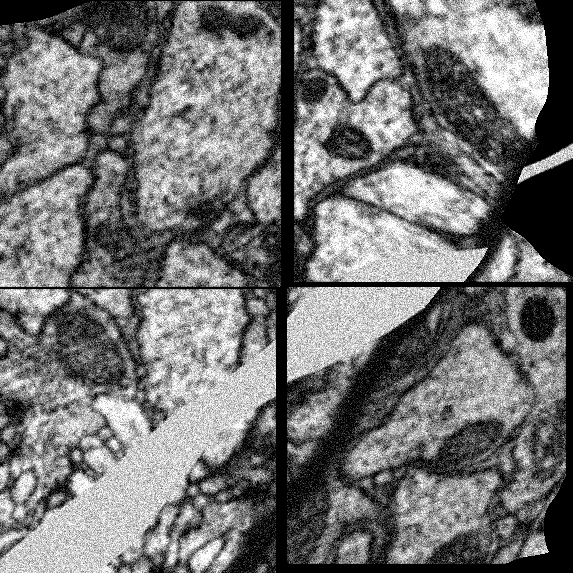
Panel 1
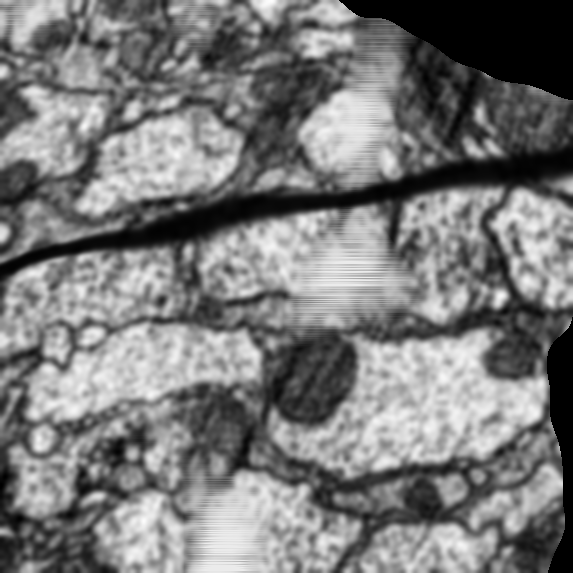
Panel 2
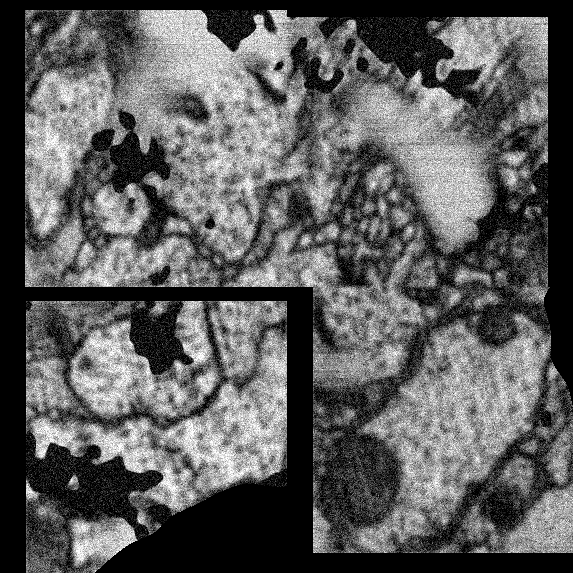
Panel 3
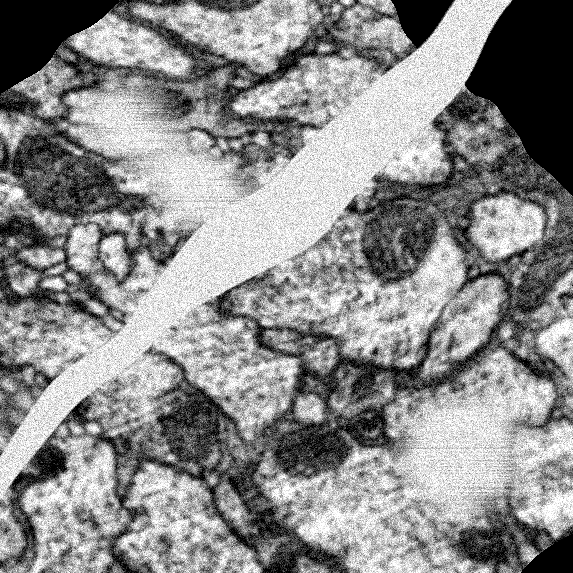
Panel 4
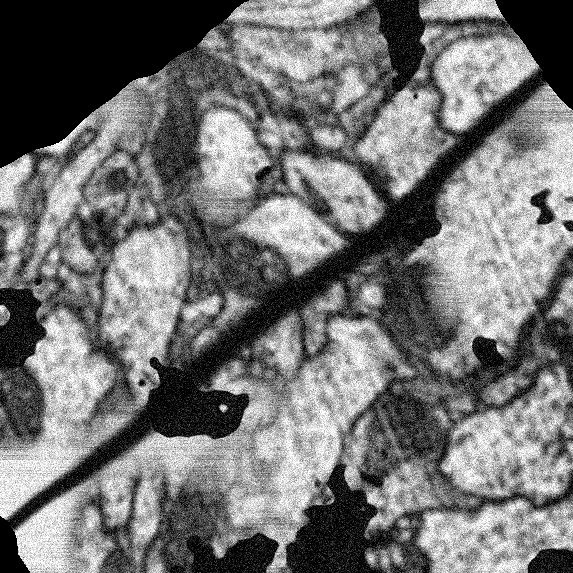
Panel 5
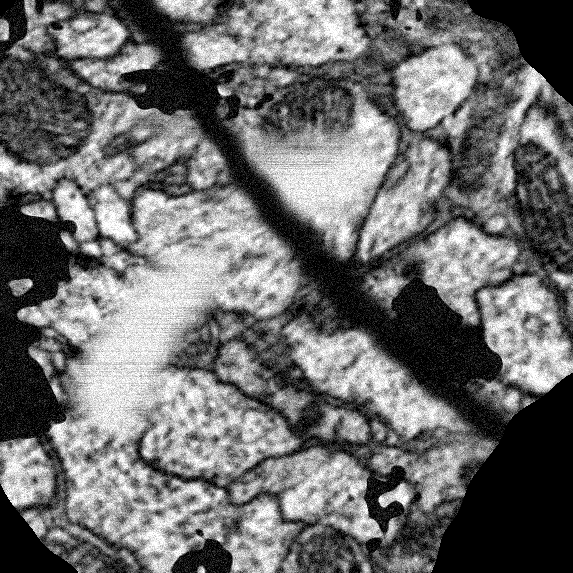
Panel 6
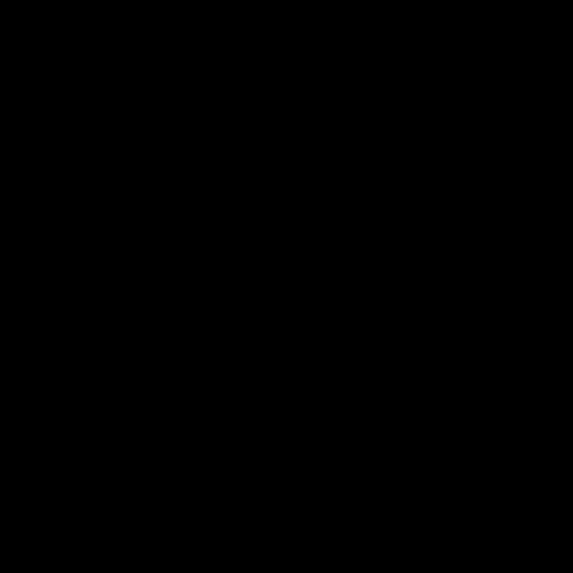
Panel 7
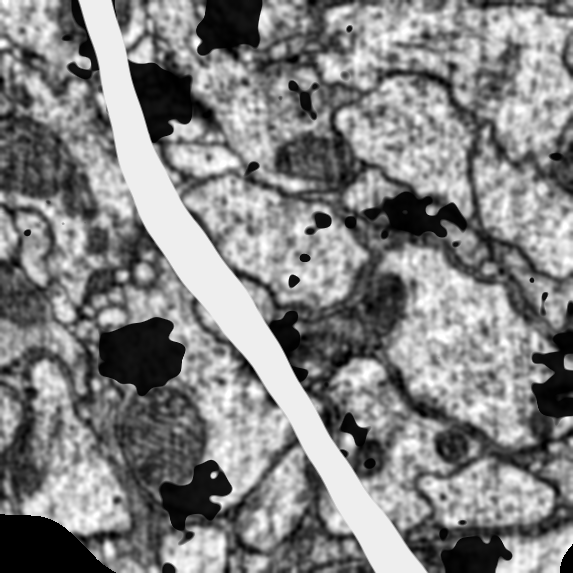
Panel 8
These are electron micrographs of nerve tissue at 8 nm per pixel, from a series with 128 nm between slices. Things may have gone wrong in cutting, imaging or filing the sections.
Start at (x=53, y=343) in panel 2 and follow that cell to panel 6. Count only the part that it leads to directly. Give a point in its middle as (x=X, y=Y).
(x=73, y=211)

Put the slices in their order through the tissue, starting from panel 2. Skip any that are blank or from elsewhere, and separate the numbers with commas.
2, 3, 5, 4, 6, 8, 1

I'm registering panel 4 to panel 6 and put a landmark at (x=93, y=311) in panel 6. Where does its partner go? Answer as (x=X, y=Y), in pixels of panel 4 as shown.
(x=106, y=390)

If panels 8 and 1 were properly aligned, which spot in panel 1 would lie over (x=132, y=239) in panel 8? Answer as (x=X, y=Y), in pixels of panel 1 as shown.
(x=249, y=492)

